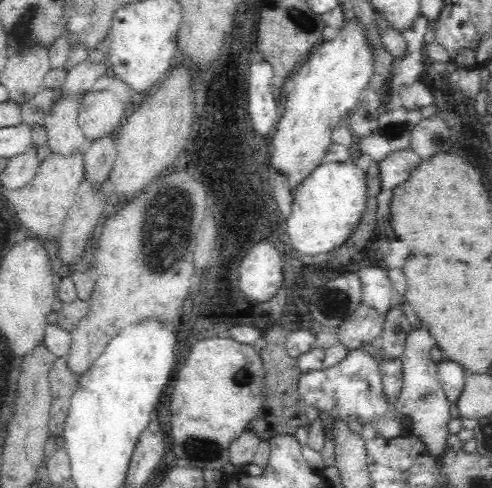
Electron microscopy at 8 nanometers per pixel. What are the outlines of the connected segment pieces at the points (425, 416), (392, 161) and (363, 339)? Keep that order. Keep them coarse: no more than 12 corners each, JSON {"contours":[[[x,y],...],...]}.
{"contours":[[[410,325],[395,413],[435,464],[448,442],[450,403],[430,358],[428,327]],[[412,149],[379,162],[380,210],[425,162]],[[363,302],[334,332],[358,349],[382,336],[386,318]]]}

